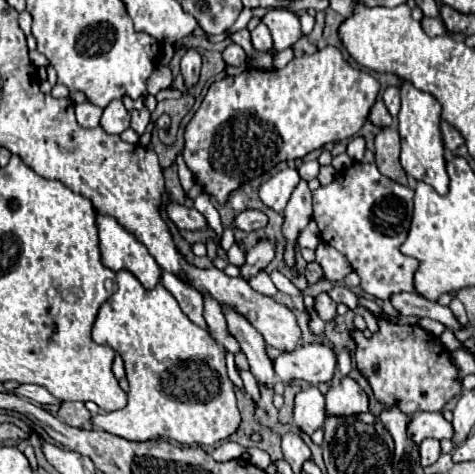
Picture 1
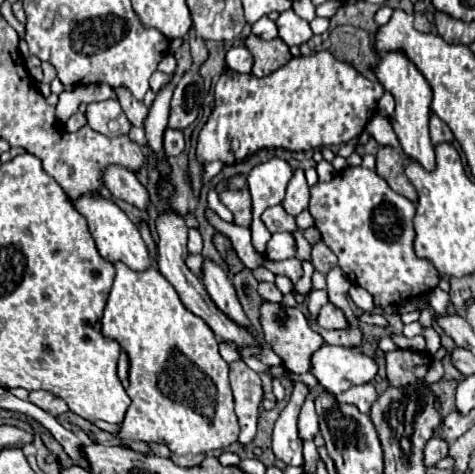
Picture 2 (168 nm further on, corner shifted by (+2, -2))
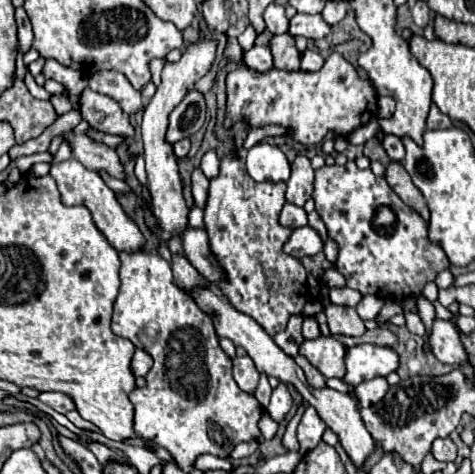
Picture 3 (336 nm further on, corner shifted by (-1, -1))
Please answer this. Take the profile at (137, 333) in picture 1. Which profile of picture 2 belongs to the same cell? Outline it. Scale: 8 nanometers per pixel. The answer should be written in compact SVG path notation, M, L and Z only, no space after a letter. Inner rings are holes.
M116 262L116 278L114 278L114 286L112 286L112 292L108 296L108 304L106 304L106 310L104 310L104 318L102 318L102 334L106 338L112 338L116 342L120 342L122 350L128 352L130 356L130 386L128 386L128 396L132 400L128 412L126 412L126 418L122 422L122 428L120 428L120 434L118 438L122 440L142 440L142 442L162 442L166 444L174 454L204 454L204 452L212 452L212 450L224 450L228 448L230 444L234 444L238 440L238 418L236 418L236 412L234 412L234 398L232 398L232 390L230 390L230 384L228 384L228 364L222 360L222 356L218 354L218 340L214 336L214 332L208 328L208 324L198 318L196 314L192 314L184 304L182 300L178 298L178 292L174 290L174 286L158 272L158 268L150 266L148 270L144 272L134 272L130 270L124 262Z

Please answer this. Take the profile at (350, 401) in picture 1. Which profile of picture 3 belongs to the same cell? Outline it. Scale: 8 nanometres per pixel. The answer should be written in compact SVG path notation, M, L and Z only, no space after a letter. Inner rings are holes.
M375 377L371 381L363 381L361 385L357 385L355 387L355 397L357 397L361 407L371 407L371 405L375 405L383 399L387 389L389 389L387 381L383 377Z

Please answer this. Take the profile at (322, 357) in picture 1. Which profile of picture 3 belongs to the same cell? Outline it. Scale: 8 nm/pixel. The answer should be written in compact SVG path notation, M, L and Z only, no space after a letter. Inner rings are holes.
M355 345L347 349L343 381L355 387L361 381L389 375L391 371L397 369L397 365L399 365L399 357L391 347Z

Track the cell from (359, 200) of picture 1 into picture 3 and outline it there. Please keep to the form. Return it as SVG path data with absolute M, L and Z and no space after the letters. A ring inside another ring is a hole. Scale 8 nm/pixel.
M347 161L347 165L339 167L321 167L315 171L315 191L313 191L315 211L327 225L329 239L333 239L339 245L339 257L337 257L337 271L343 273L347 279L347 287L357 289L361 293L373 293L381 299L405 299L405 297L417 297L421 295L423 287L429 281L435 281L435 275L439 271L447 269L451 263L441 247L429 243L427 239L427 223L425 219L411 207L407 207L399 195L387 185L385 177L373 175L371 169L359 169L355 161ZM389 209L393 213L391 223L377 221L377 215Z

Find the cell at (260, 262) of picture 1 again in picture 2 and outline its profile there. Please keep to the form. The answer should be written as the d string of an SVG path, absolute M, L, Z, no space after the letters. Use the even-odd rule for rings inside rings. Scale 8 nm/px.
M276 232L268 242L268 258L270 260L286 260L296 256L296 240L290 232Z

